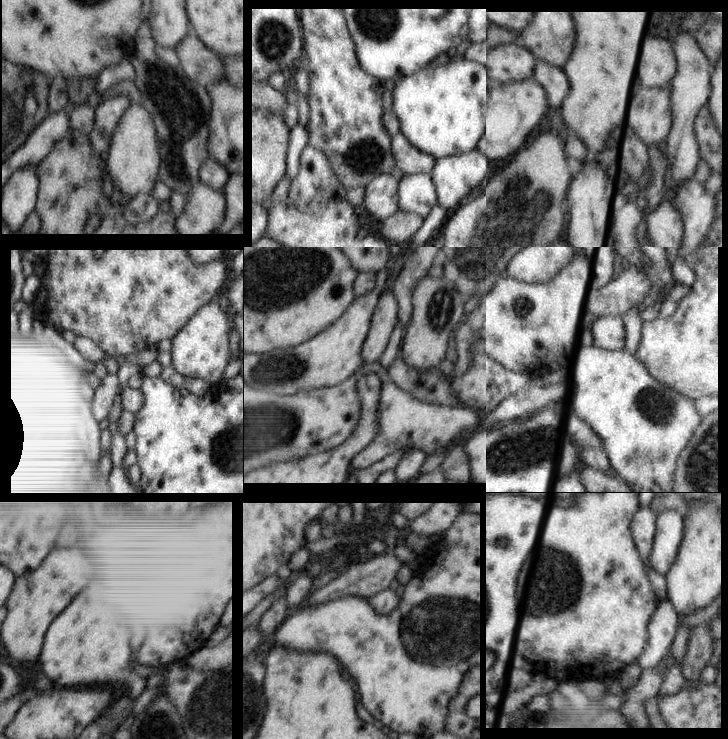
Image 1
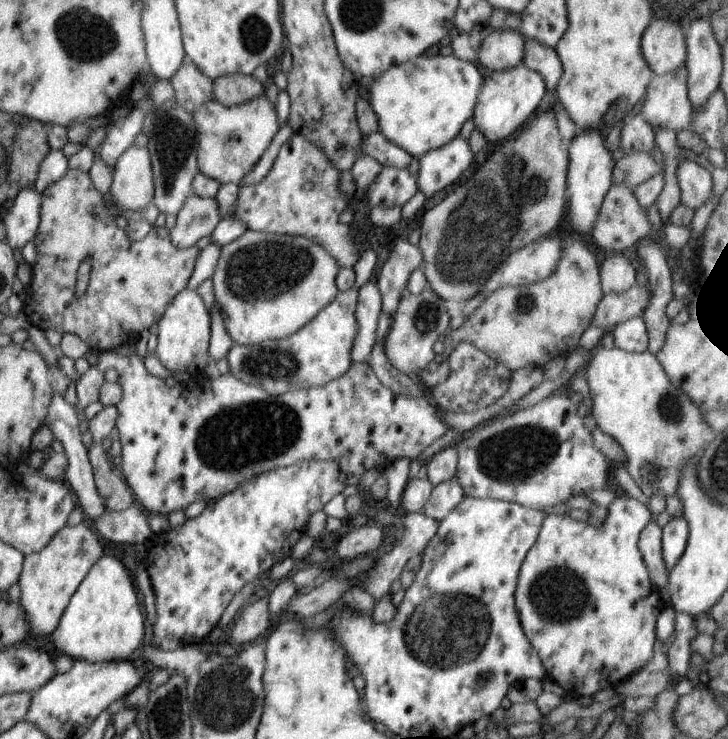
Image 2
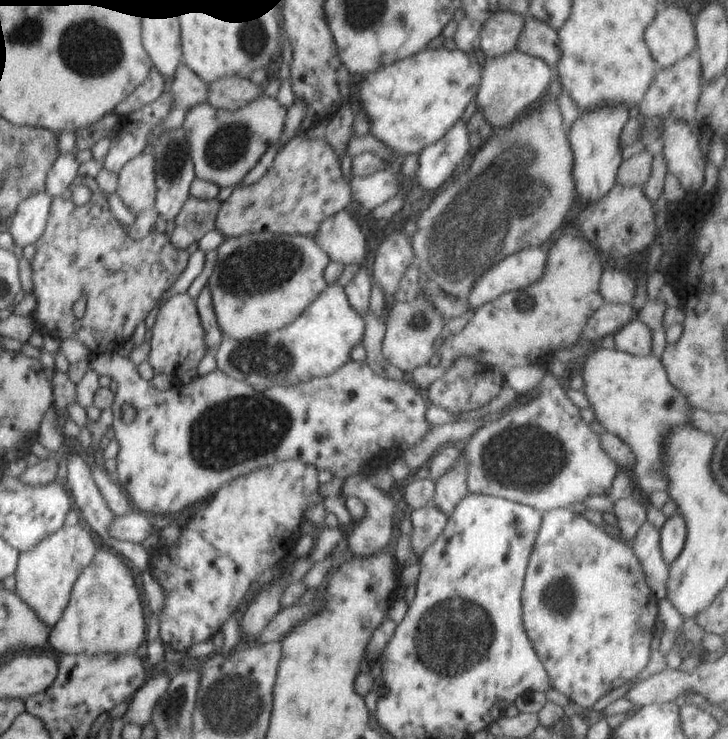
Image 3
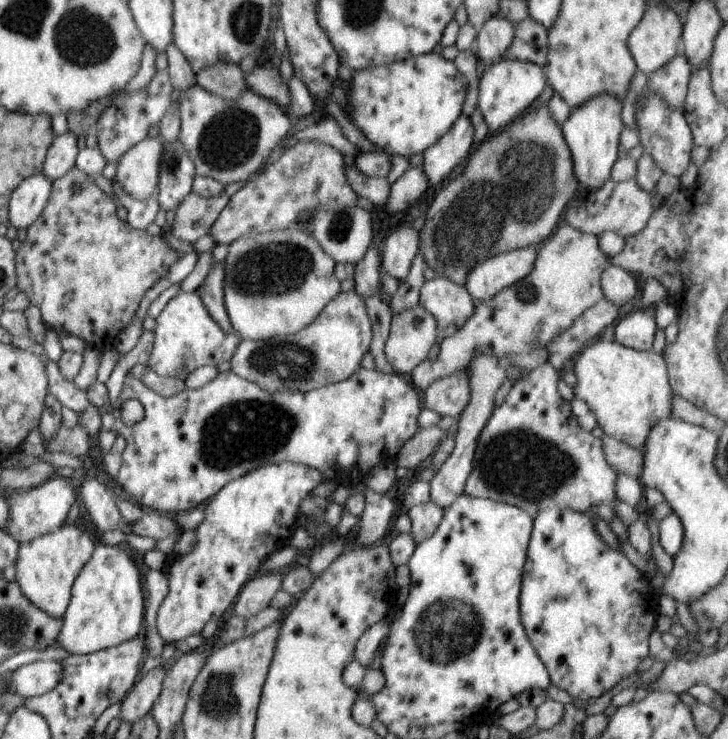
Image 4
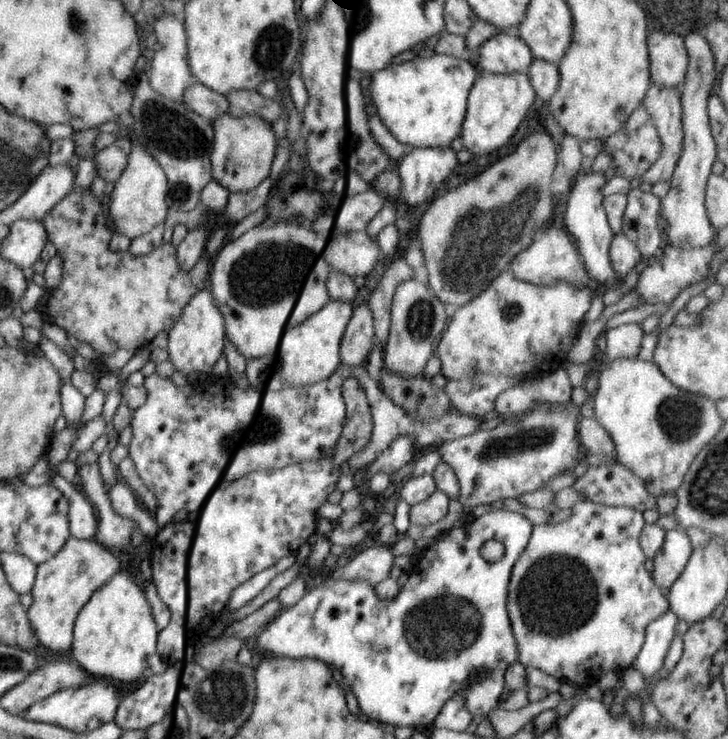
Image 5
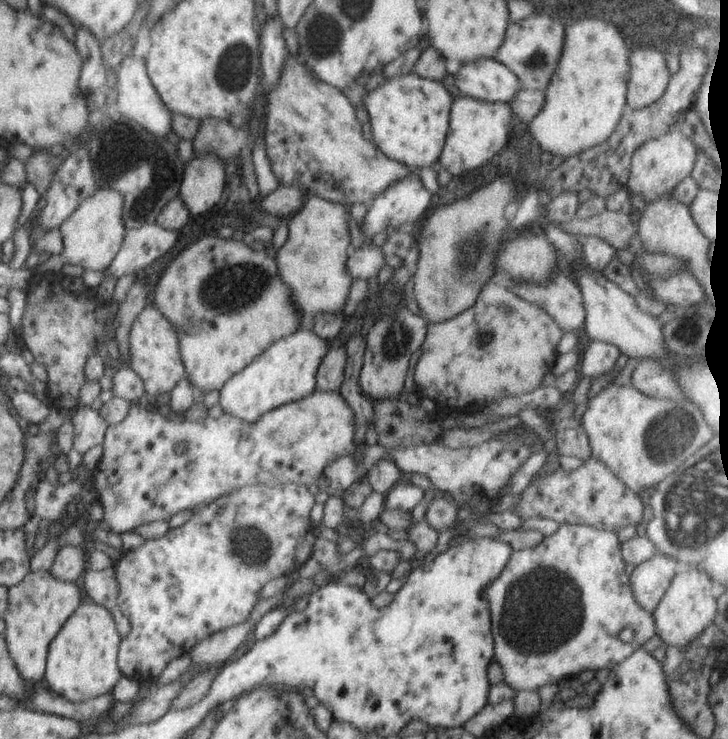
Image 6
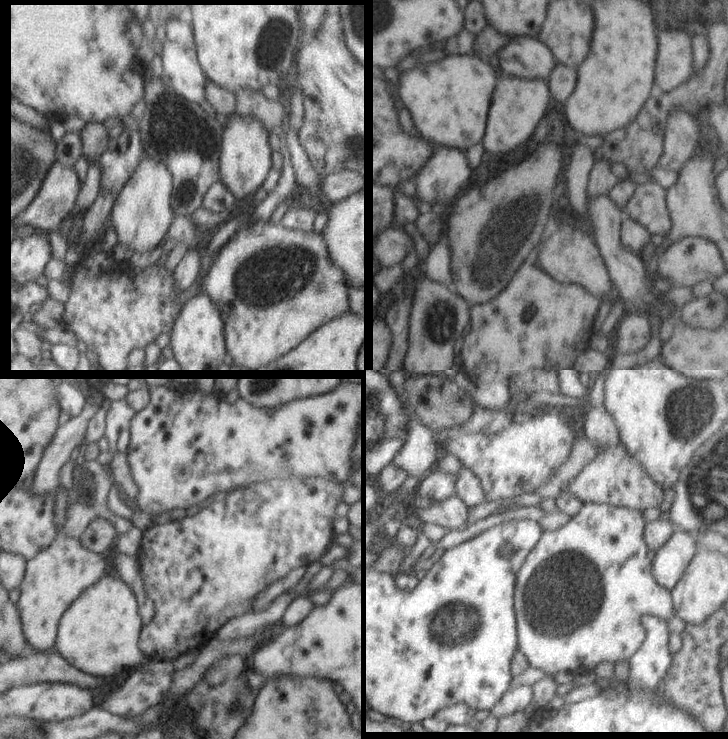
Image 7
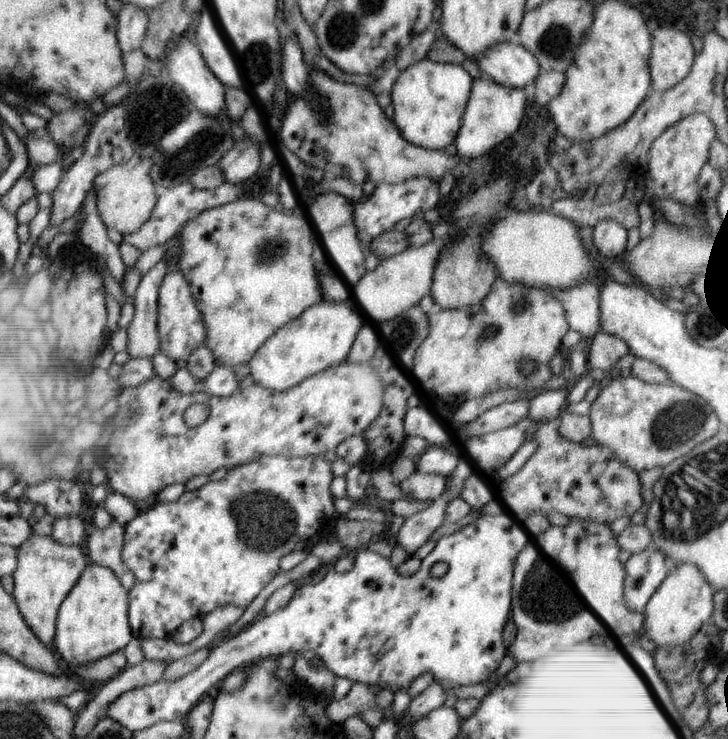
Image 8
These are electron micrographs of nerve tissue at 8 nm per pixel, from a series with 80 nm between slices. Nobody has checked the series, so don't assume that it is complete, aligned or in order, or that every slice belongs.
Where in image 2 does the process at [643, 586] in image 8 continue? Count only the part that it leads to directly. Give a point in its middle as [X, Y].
[675, 533]

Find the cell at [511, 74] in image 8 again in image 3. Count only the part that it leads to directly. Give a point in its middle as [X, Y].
[500, 36]

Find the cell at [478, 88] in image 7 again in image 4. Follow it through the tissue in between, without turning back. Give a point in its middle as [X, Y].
[403, 109]

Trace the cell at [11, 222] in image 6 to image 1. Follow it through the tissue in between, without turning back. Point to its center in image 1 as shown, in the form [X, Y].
[54, 126]

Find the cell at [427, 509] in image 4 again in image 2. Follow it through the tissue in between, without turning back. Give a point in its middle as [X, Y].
[420, 529]

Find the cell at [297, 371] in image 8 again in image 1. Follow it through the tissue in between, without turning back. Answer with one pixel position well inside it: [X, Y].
[328, 359]

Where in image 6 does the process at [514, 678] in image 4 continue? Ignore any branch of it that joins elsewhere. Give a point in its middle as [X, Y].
[425, 658]

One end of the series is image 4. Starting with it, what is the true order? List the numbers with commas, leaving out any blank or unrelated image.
4, 3, 2, 1, 5, 7, 6, 8

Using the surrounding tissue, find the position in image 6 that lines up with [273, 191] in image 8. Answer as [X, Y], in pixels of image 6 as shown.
[231, 225]

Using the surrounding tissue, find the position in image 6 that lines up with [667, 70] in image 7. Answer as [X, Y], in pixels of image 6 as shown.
[637, 87]

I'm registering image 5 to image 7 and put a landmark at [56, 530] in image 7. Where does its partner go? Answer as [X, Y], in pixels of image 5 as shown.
[65, 537]

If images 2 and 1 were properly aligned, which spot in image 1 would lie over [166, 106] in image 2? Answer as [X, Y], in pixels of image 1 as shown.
[171, 70]

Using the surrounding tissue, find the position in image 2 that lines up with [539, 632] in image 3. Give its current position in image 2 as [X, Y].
[537, 626]

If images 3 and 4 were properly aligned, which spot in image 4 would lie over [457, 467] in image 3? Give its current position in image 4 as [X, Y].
[453, 469]

